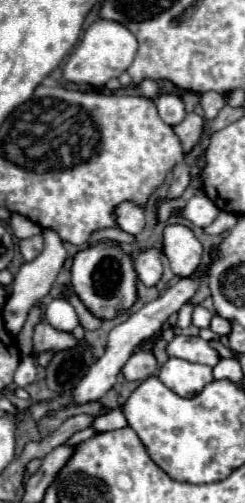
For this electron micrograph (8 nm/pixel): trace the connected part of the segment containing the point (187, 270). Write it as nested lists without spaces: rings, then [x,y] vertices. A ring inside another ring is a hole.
[[[167,225],[163,233],[163,253],[177,277],[193,277],[203,259],[203,247],[185,225]]]

